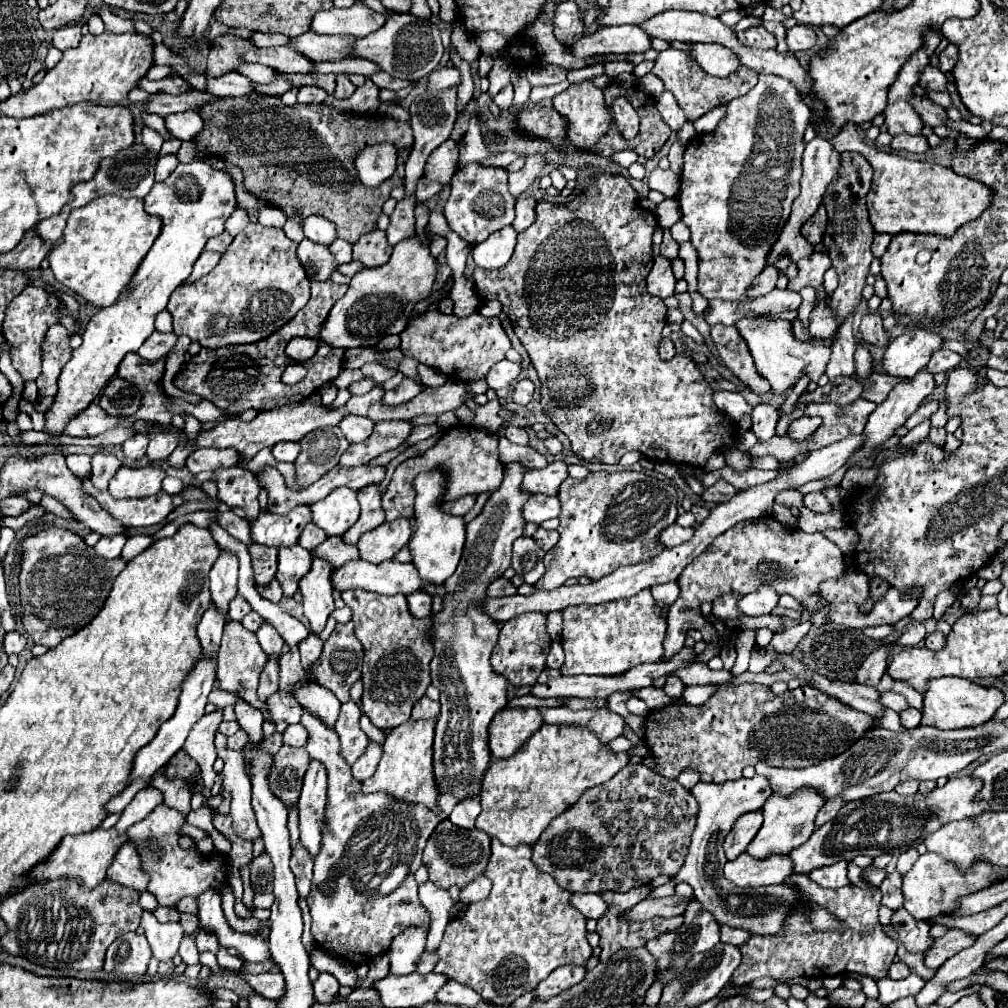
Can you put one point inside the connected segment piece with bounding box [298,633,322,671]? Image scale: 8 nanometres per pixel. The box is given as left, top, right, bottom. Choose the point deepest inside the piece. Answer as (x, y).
(310, 648)

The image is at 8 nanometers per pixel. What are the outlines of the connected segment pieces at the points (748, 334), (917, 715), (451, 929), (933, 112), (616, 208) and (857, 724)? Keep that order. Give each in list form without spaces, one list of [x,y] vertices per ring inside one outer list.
[[[760,317],[760,319],[742,319],[740,323],[736,323],[736,327],[748,343],[758,373],[764,379],[768,379],[768,383],[772,385],[770,391],[774,395],[784,395],[788,389],[794,389],[794,385],[800,381],[802,375],[806,375],[814,383],[824,375],[832,353],[830,347],[796,341],[796,337],[792,335],[790,321],[770,321],[768,317]]]
[[[910,707],[908,711],[902,711],[902,713],[900,713],[900,719],[904,721],[904,725],[906,725],[908,729],[914,729],[914,727],[918,727],[918,725],[920,725],[922,713],[920,713],[920,711],[916,711],[914,707]]]
[[[492,839],[492,855],[484,871],[484,875],[492,881],[492,891],[484,901],[470,903],[462,915],[448,923],[438,947],[440,961],[436,963],[434,973],[464,983],[494,1005],[510,1005],[544,981],[556,967],[584,965],[592,955],[592,947],[586,941],[586,917],[568,903],[572,893],[558,887],[552,875],[538,871],[530,859],[530,849],[532,847],[524,843],[520,847],[508,847],[498,839]]]
[[[912,95],[912,97],[910,97],[910,105],[912,105],[914,111],[920,115],[922,123],[924,123],[926,127],[944,125],[944,121],[946,121],[946,111],[944,111],[944,107],[932,103],[932,101],[926,99],[926,97],[918,97],[918,95]]]
[[[596,173],[596,179],[590,181],[586,193],[578,199],[574,199],[568,205],[556,205],[550,201],[540,201],[536,205],[536,221],[518,235],[518,243],[514,249],[514,255],[510,259],[508,265],[504,265],[502,269],[490,271],[490,269],[474,269],[472,279],[476,285],[476,291],[482,299],[496,299],[502,303],[502,311],[508,315],[514,333],[518,335],[520,343],[524,345],[524,349],[530,355],[530,361],[534,365],[534,369],[538,371],[538,379],[540,383],[540,405],[542,411],[552,419],[552,423],[572,441],[570,443],[570,451],[574,455],[578,455],[580,459],[588,461],[588,463],[608,463],[614,465],[620,461],[620,457],[628,451],[640,451],[642,457],[650,459],[650,461],[672,461],[672,463],[686,463],[692,467],[704,467],[704,463],[708,461],[708,457],[714,451],[720,451],[724,447],[732,447],[738,439],[738,431],[736,431],[736,423],[728,421],[726,415],[722,415],[712,399],[712,387],[708,385],[708,381],[704,379],[704,375],[700,373],[697,364],[685,354],[681,354],[681,361],[671,363],[664,361],[658,357],[658,341],[660,341],[660,333],[662,327],[666,323],[666,307],[662,303],[662,299],[656,299],[652,295],[646,293],[646,275],[652,267],[652,235],[656,231],[656,215],[652,215],[652,211],[644,209],[638,203],[636,191],[634,187],[628,183],[628,179],[620,177],[620,175],[604,175],[604,173]]]
[[[720,685],[718,691],[702,707],[692,707],[686,703],[674,703],[660,711],[652,711],[646,717],[646,737],[644,743],[656,759],[656,773],[676,779],[684,769],[698,769],[702,781],[724,783],[742,777],[746,765],[756,765],[764,759],[772,767],[804,769],[818,765],[820,761],[832,759],[854,745],[866,731],[874,729],[876,723],[872,715],[854,711],[852,707],[840,703],[838,699],[816,691],[812,685],[802,685],[794,691],[774,695],[766,685]]]

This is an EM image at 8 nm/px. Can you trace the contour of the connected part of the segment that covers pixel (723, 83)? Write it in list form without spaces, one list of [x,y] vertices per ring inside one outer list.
[[[672,47],[666,49],[666,51],[660,51],[652,73],[658,79],[662,79],[664,87],[668,91],[674,93],[674,97],[676,97],[678,105],[684,109],[688,121],[696,121],[698,117],[702,117],[710,109],[718,107],[718,105],[726,105],[732,99],[746,95],[756,85],[756,79],[758,79],[756,71],[752,71],[748,67],[740,67],[736,73],[732,73],[728,77],[704,75],[704,71],[700,71],[700,67],[696,67],[696,63],[692,63],[692,59],[688,59],[688,55],[684,51],[678,51],[678,49],[672,49]]]

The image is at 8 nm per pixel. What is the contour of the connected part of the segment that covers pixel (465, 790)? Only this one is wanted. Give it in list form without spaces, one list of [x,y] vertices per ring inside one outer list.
[[[518,463],[506,465],[504,481],[502,481],[500,489],[490,495],[482,513],[466,525],[468,531],[466,531],[462,561],[460,561],[458,569],[454,571],[454,575],[444,583],[448,587],[448,597],[444,599],[442,613],[432,617],[432,619],[436,619],[436,635],[434,635],[436,655],[430,663],[430,671],[432,671],[432,685],[440,689],[440,705],[442,705],[438,725],[436,725],[436,737],[434,737],[434,779],[436,779],[438,793],[448,793],[448,795],[456,797],[458,801],[480,795],[484,773],[488,771],[490,761],[492,761],[492,753],[488,747],[488,725],[494,719],[494,715],[500,709],[504,709],[508,703],[504,677],[496,675],[490,665],[490,655],[498,641],[500,629],[498,629],[498,623],[492,621],[478,607],[478,603],[482,597],[486,597],[488,583],[502,577],[502,573],[510,567],[512,541],[522,535],[526,521],[522,519],[520,511],[522,511],[522,505],[528,501],[528,495],[524,495],[520,491],[520,479],[522,479],[524,471],[526,471],[526,467],[522,467]]]

